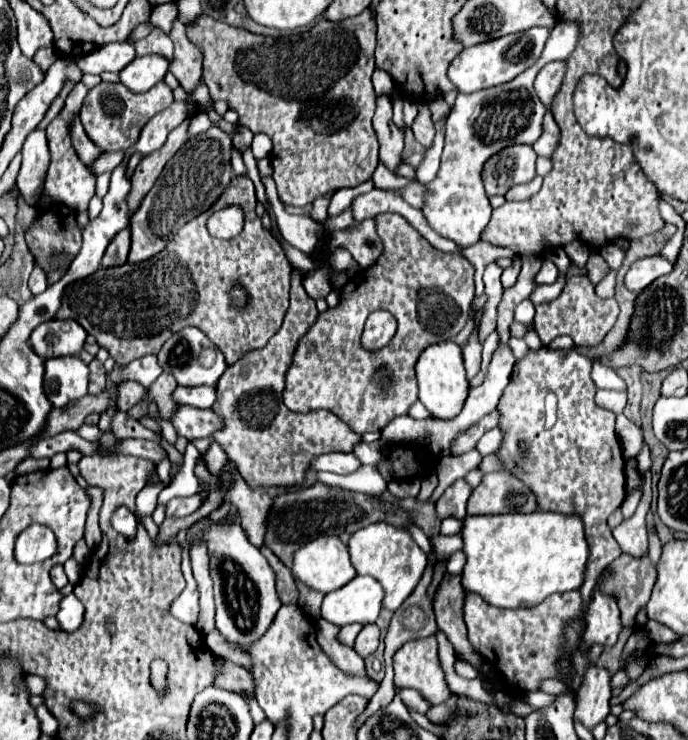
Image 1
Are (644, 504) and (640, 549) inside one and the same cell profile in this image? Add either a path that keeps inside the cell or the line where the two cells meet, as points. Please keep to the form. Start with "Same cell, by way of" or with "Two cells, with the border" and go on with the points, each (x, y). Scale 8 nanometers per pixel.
Same cell, by way of (628, 542)

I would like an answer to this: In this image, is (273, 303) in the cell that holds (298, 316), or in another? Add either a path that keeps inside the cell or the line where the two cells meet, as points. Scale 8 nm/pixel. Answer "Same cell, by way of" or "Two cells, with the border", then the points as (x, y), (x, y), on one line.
Two cells, with the border (228, 366), (238, 361), (251, 349), (263, 348), (267, 341), (275, 333), (279, 332), (289, 310), (290, 278), (294, 268)

